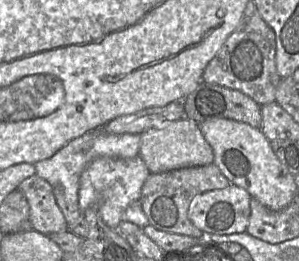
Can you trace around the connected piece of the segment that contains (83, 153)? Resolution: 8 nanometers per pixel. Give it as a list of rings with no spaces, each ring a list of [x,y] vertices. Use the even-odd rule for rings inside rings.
[[[99,128],[70,141],[52,157],[36,162],[35,173],[45,179],[53,188],[63,188],[67,199],[78,204],[80,176],[90,162],[99,157],[129,159],[139,154],[140,134],[111,134]]]

